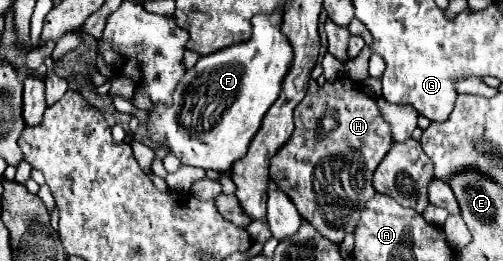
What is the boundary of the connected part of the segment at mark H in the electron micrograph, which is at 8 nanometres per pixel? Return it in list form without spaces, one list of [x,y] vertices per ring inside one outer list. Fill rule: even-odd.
[[[346,75],[336,81],[326,81],[324,85],[318,85],[314,79],[308,85],[306,97],[296,105],[294,109],[294,133],[288,143],[276,151],[272,161],[272,181],[298,205],[298,213],[308,219],[324,237],[328,237],[334,243],[342,243],[344,235],[354,231],[360,219],[360,209],[364,209],[364,201],[370,201],[376,195],[376,189],[372,189],[372,175],[376,171],[376,165],[384,159],[384,155],[390,149],[392,131],[390,125],[380,117],[376,99],[372,99],[360,83],[348,79]],[[326,115],[332,115],[336,125],[334,129],[324,129]]]

